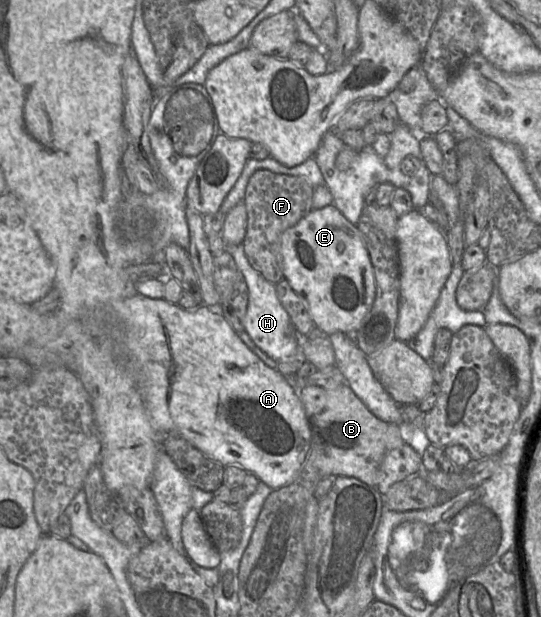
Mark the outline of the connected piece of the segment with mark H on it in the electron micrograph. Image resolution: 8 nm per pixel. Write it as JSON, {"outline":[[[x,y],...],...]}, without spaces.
{"outline":[[[225,245],[231,254],[238,270],[242,273],[248,288],[248,303],[244,317],[244,328],[254,344],[267,356],[276,362],[293,360],[306,361],[300,354],[302,338],[306,337],[297,332],[288,313],[281,305],[275,284],[269,282],[247,260],[243,245]]]}

